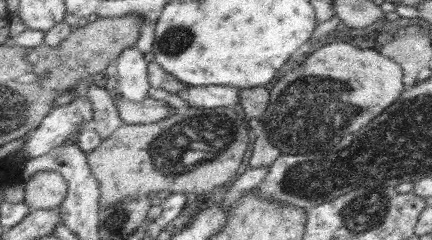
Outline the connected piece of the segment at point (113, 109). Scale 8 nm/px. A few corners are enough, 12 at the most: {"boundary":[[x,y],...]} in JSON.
{"boundary":[[93,83],[89,99],[95,104],[93,125],[104,140],[125,124],[115,92]]}

